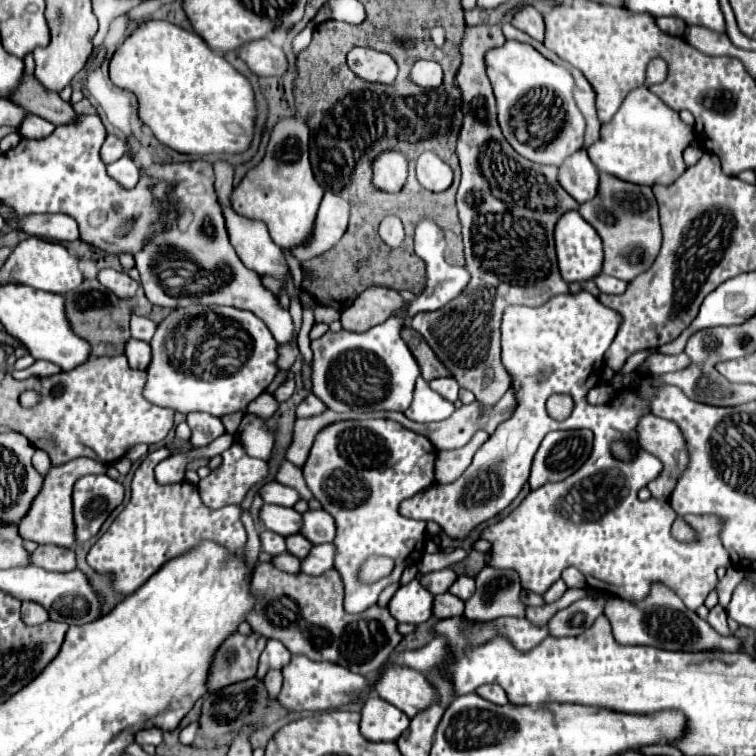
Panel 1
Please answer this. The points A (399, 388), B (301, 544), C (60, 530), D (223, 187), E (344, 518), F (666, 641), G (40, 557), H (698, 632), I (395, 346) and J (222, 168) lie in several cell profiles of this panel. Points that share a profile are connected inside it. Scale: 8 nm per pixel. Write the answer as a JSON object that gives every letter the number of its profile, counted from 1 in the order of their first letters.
{"A":1,"B":2,"C":3,"D":4,"E":5,"F":6,"G":7,"H":6,"I":1,"J":4}

